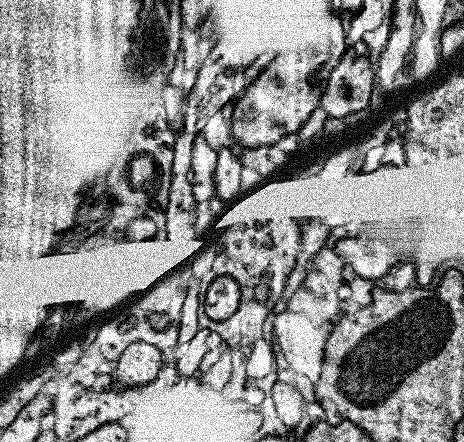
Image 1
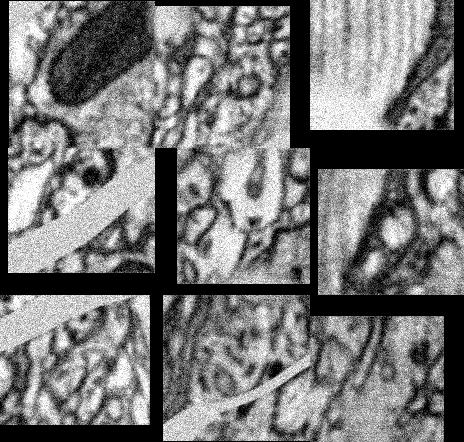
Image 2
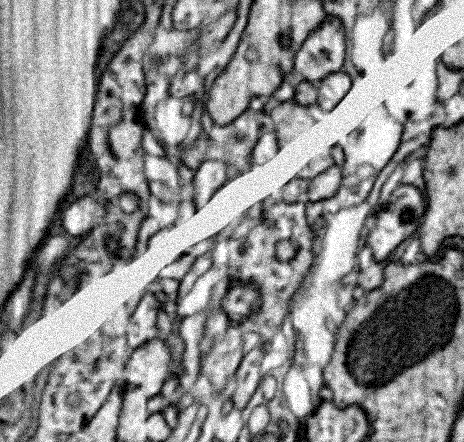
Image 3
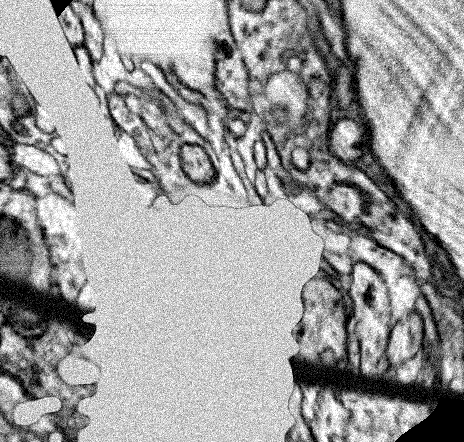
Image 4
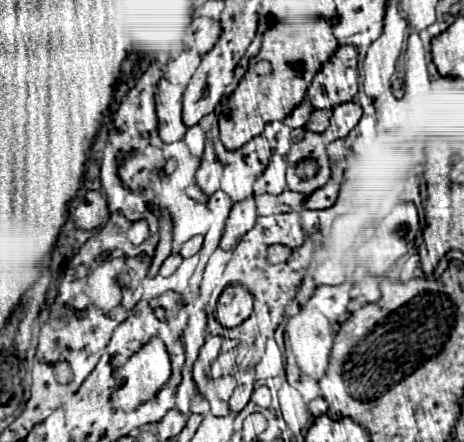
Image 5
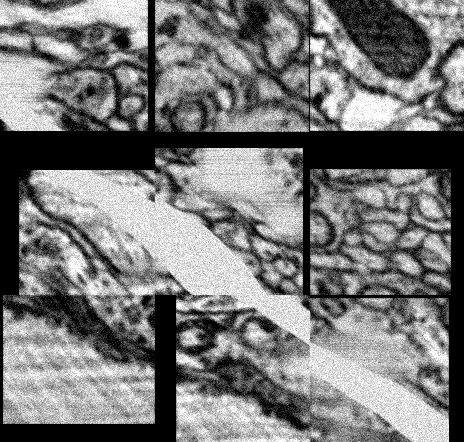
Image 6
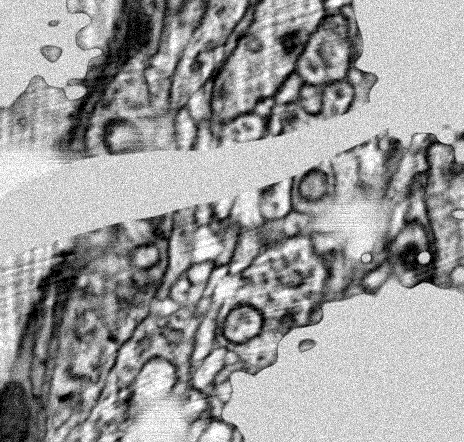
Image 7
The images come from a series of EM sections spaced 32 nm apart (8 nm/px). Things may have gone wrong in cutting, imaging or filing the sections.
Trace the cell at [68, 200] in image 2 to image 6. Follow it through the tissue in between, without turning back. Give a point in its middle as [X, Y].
[281, 33]

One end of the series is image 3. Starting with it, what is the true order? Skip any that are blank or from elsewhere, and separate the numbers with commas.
3, 2, 4, 5, 7, 1, 6

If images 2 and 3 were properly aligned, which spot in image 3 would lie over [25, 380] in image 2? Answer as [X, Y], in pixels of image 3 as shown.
[183, 365]

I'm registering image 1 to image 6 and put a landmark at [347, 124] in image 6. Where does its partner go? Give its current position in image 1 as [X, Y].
[288, 323]

